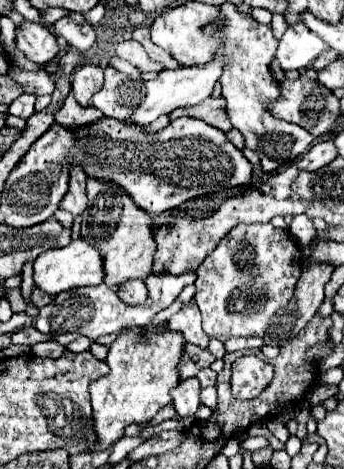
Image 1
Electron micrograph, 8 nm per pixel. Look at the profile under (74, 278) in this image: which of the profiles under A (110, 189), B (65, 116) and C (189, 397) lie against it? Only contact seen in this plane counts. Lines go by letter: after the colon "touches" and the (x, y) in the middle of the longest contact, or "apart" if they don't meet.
A: touches (100, 252)
B: apart
C: apart

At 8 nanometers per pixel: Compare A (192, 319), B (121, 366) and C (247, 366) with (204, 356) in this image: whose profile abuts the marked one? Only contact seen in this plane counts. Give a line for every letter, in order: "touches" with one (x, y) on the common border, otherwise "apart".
A: touches (196, 344)
B: touches (179, 360)
C: apart

